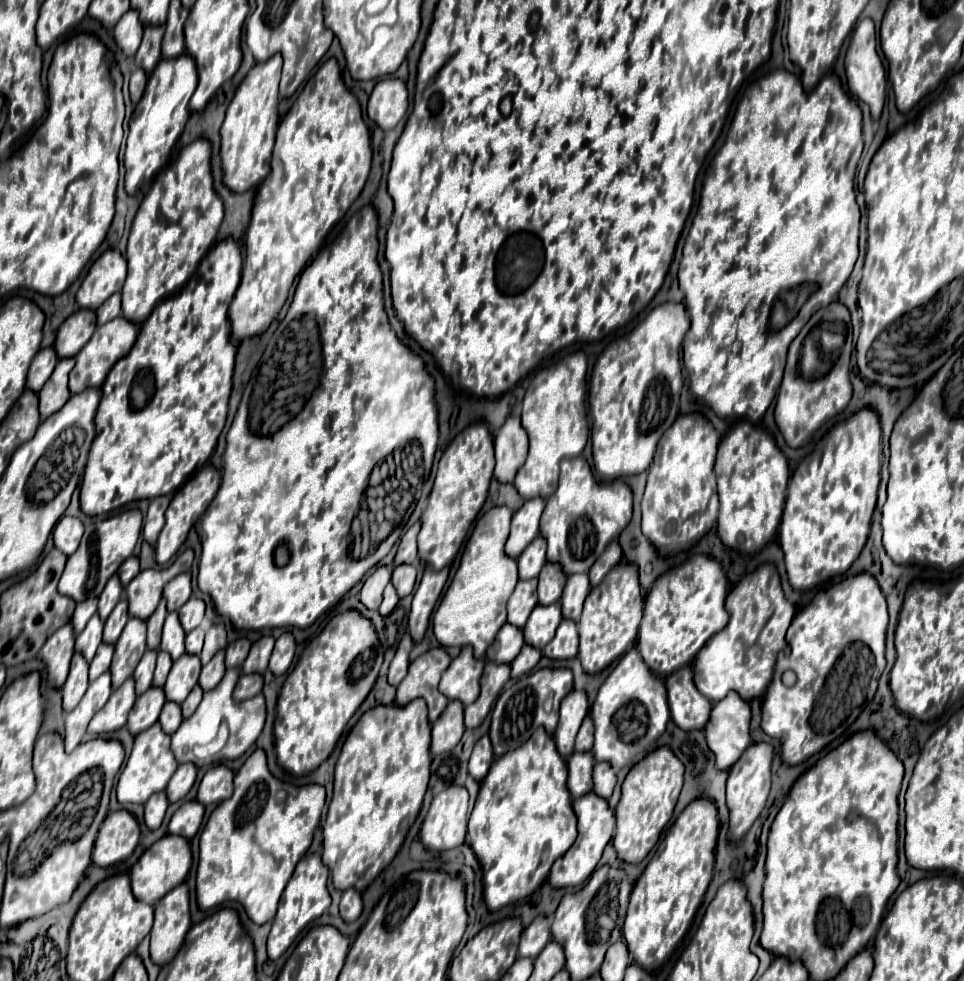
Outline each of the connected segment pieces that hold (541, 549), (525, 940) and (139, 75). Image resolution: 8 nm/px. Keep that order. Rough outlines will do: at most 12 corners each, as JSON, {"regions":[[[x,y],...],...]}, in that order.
{"regions":[[[536,537],[518,557],[520,579],[534,579],[546,563],[546,541]],[[536,917],[524,929],[518,957],[536,959],[550,943],[550,923]],[[142,69],[132,73],[128,89],[134,105],[140,101],[148,77]]]}

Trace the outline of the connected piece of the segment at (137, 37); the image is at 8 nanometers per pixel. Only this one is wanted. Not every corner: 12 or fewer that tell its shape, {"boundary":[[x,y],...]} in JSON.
{"boundary":[[130,9],[114,29],[114,41],[134,59],[142,25]]}

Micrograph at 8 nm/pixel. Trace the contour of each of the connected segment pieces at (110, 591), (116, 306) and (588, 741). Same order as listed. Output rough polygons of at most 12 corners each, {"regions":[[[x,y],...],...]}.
{"regions":[[[110,577],[100,595],[98,615],[108,619],[116,603],[122,599],[118,577]],[[114,293],[96,309],[98,325],[120,317],[120,295]],[[590,715],[584,719],[576,737],[576,751],[592,751],[594,725]]]}

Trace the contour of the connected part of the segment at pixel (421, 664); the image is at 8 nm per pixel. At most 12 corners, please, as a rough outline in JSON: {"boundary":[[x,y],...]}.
{"boundary":[[444,647],[412,661],[398,685],[396,703],[404,707],[422,697],[430,723],[448,705],[438,691],[442,671],[452,659]]}

